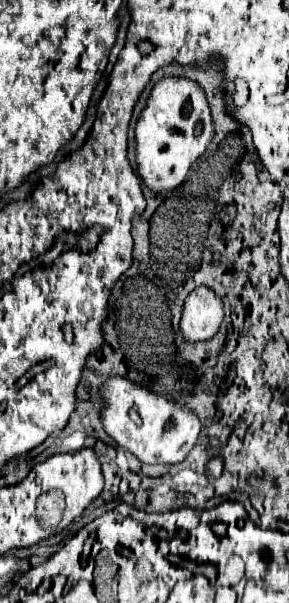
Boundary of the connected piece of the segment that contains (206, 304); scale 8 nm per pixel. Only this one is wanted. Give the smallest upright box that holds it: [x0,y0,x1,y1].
[180,286,224,343]

